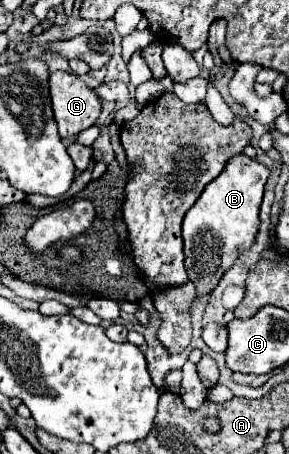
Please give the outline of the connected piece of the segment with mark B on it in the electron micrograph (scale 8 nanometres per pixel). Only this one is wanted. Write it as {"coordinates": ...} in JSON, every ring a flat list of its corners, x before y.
{"coordinates":[[243,153,231,157,221,175,203,189,195,205,187,211,183,221,185,269,197,289,197,295,209,295,221,281,223,273,233,267,237,255,255,243,259,229,259,205,267,177,269,169,255,159,249,159]]}

